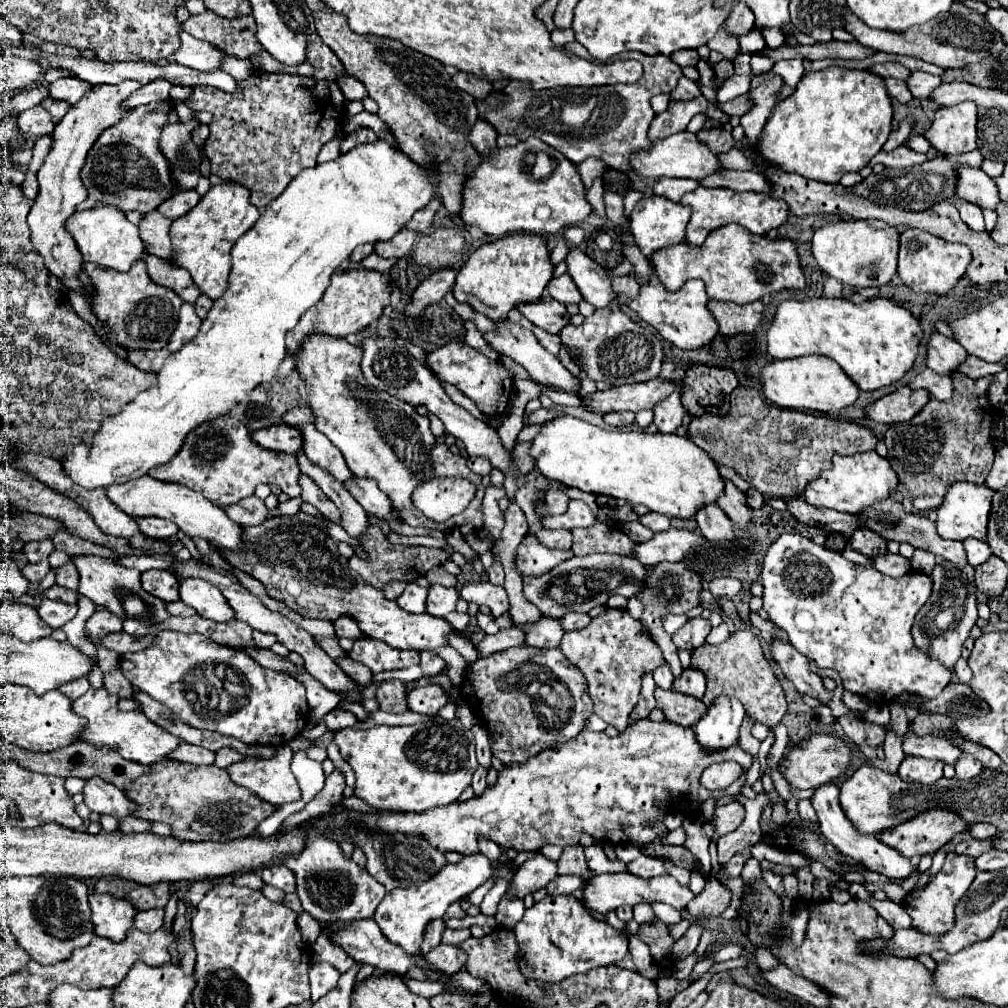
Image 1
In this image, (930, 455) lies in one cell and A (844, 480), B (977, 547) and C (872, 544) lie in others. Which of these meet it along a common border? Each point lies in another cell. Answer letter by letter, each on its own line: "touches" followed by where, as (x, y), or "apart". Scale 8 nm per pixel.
A: touches (892, 468)
B: apart
C: apart

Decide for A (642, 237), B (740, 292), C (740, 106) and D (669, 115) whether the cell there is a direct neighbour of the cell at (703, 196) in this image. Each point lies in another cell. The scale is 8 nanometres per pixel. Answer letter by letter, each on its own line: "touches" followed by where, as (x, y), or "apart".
A: touches (689, 217)
B: touches (719, 227)
C: apart
D: apart

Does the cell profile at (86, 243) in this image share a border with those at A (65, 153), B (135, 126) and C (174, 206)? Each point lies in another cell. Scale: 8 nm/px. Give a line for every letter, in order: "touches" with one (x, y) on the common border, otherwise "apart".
A: touches (73, 237)
B: touches (102, 206)
C: apart

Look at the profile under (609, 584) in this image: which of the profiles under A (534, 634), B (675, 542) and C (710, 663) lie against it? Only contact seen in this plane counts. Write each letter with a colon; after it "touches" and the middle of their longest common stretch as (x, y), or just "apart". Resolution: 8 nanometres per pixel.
A: touches (551, 617)
B: touches (640, 562)
C: apart

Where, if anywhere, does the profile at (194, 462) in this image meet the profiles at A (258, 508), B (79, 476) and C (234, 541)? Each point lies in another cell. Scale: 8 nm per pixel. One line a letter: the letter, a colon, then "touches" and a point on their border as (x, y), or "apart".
A: touches (239, 501)
B: touches (184, 440)
C: touches (189, 488)

